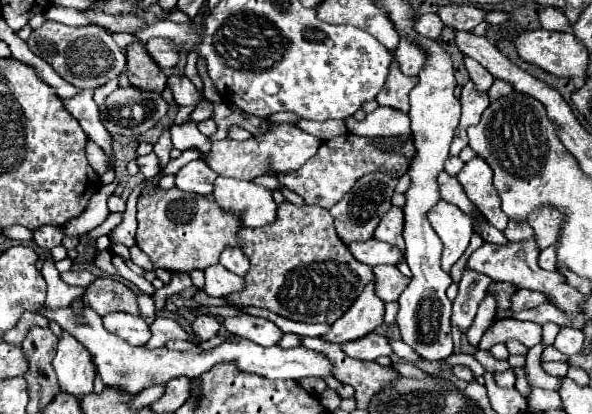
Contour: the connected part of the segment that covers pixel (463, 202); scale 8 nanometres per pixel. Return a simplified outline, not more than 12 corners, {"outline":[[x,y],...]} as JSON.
{"outline":[[445,170],[437,176],[441,198],[455,204],[473,222],[485,220],[469,202],[459,180]]}

